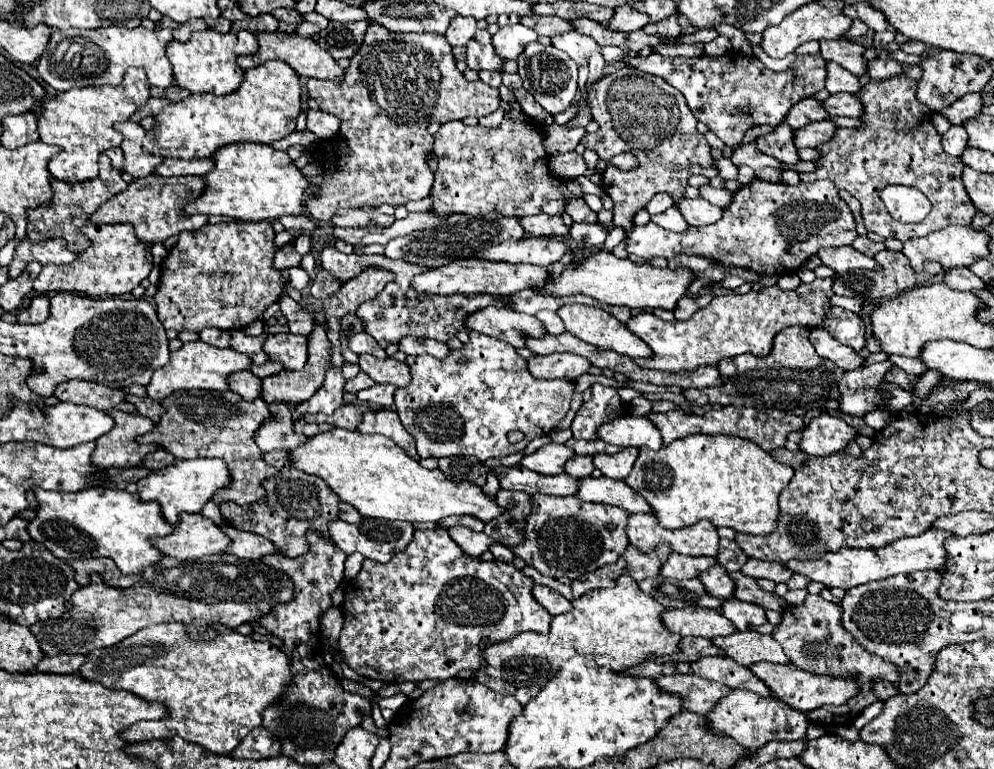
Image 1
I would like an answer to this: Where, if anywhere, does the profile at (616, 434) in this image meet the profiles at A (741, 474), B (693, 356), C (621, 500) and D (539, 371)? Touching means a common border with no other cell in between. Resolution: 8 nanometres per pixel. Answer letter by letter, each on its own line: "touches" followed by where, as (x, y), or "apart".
A: touches (650, 448)
B: apart
C: apart
D: apart

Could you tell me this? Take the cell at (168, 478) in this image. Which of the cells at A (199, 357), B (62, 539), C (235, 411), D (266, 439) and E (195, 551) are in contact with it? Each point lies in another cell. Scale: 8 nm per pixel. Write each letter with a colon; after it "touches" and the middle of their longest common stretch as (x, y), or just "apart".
A: apart
B: touches (159, 508)
C: touches (217, 458)
D: apart
E: touches (184, 513)

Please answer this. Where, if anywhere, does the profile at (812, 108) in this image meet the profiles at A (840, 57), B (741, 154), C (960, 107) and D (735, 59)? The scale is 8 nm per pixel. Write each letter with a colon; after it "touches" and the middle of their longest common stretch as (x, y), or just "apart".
A: apart
B: apart
C: apart
D: touches (793, 105)

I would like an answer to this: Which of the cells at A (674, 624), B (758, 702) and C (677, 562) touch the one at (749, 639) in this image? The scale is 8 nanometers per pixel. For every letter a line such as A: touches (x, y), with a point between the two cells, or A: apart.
A: touches (724, 635)
B: apart
C: apart

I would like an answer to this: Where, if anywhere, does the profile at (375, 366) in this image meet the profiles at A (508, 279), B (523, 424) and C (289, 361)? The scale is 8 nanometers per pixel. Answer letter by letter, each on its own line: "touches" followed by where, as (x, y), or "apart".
A: apart
B: touches (410, 378)
C: apart

